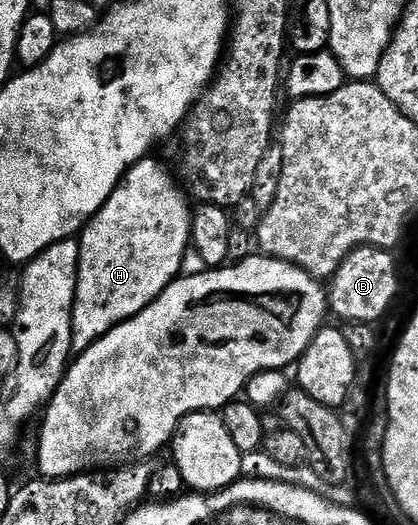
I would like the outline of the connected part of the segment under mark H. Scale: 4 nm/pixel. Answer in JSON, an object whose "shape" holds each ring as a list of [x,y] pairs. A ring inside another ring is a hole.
{"shape":[[[145,156],[128,167],[123,178],[120,179],[115,192],[104,201],[104,207],[93,214],[90,221],[83,227],[84,235],[78,238],[80,248],[80,260],[76,264],[76,296],[72,300],[72,344],[73,347],[80,348],[85,344],[91,344],[96,341],[102,334],[108,333],[115,325],[125,322],[138,311],[144,309],[149,302],[159,295],[167,286],[172,283],[172,279],[181,273],[184,262],[184,252],[190,246],[190,233],[192,230],[192,214],[190,206],[184,203],[185,195],[182,193],[181,187],[172,183],[172,178],[152,159],[152,156]]]}

